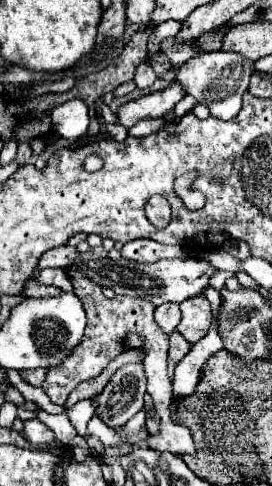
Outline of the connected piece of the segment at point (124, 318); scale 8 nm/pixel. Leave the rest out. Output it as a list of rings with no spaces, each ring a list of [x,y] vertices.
[[[72,263],[66,269],[66,275],[74,287],[74,293],[80,297],[80,301],[84,303],[86,309],[86,317],[88,317],[88,325],[84,329],[84,337],[80,341],[80,345],[60,363],[54,367],[48,367],[46,379],[42,383],[44,393],[50,397],[52,403],[56,405],[64,405],[64,401],[68,399],[68,395],[72,393],[72,389],[88,379],[98,377],[104,367],[118,357],[120,353],[124,353],[124,337],[126,333],[134,331],[138,335],[142,335],[146,339],[144,345],[144,353],[146,353],[146,377],[154,377],[154,391],[150,391],[152,399],[154,399],[154,409],[160,417],[160,431],[156,435],[148,437],[148,447],[156,449],[156,451],[172,451],[172,453],[194,453],[194,441],[192,435],[188,433],[188,429],[184,429],[182,425],[172,423],[170,417],[170,403],[174,399],[172,393],[172,379],[168,377],[168,369],[166,369],[166,357],[168,357],[168,335],[158,327],[158,323],[154,321],[154,305],[150,301],[144,301],[140,297],[114,297],[108,299],[104,297],[100,285],[96,285],[92,279],[88,279],[86,275],[80,273],[80,265]]]

